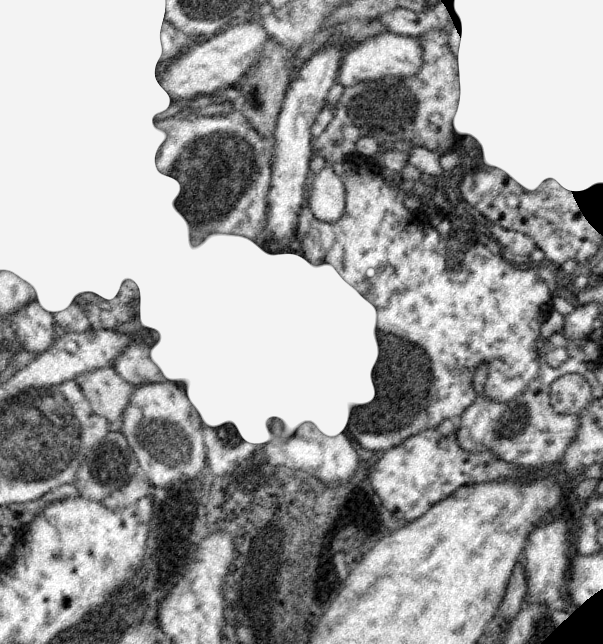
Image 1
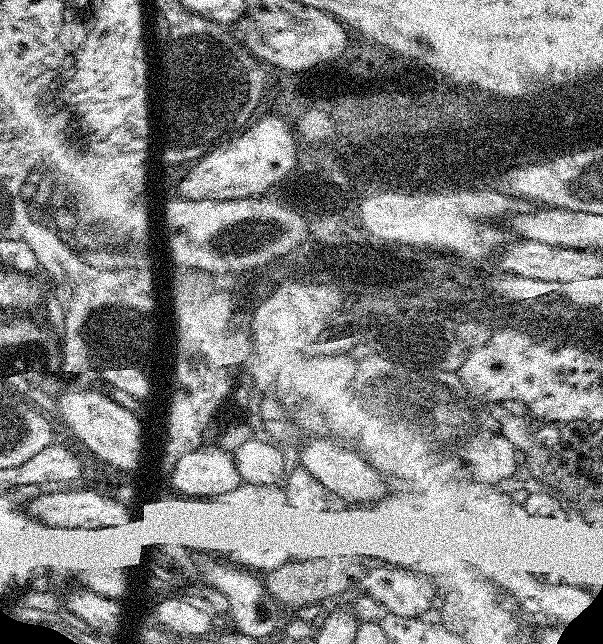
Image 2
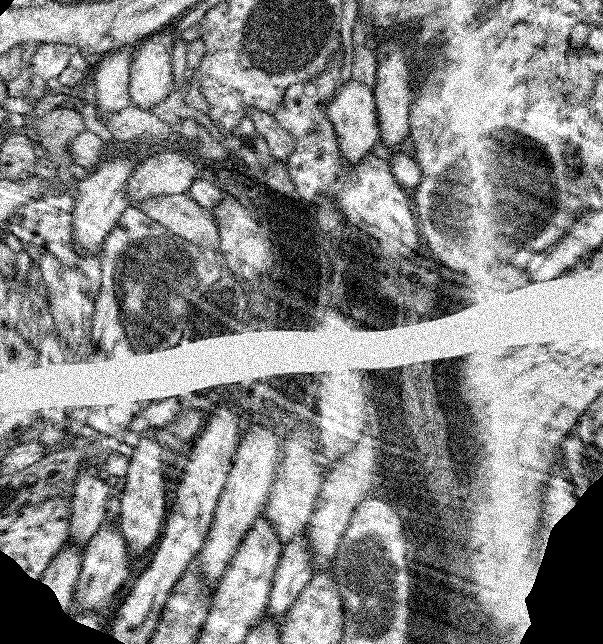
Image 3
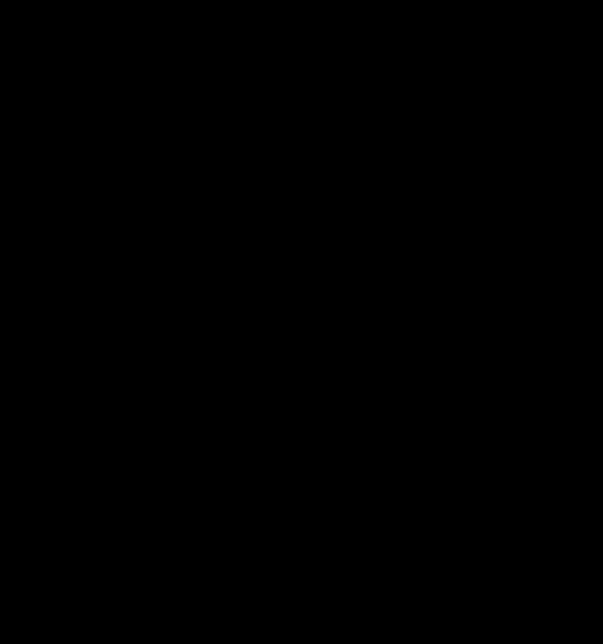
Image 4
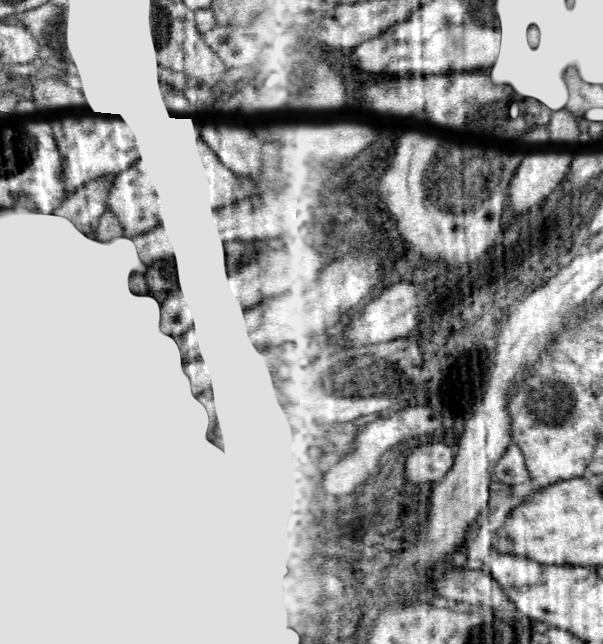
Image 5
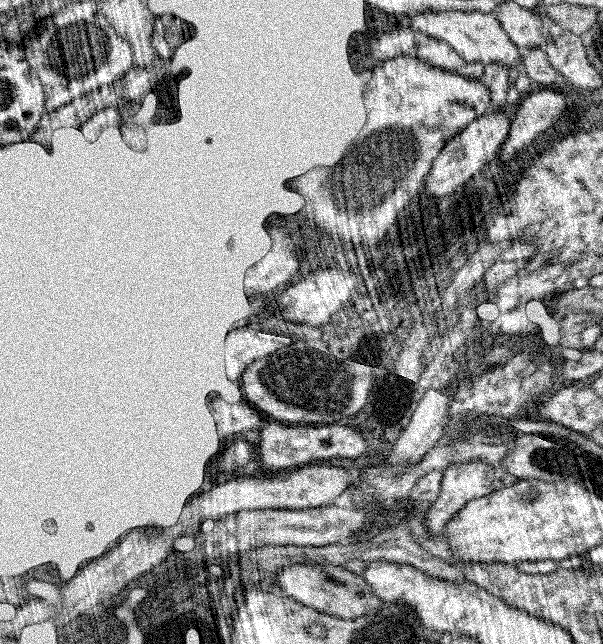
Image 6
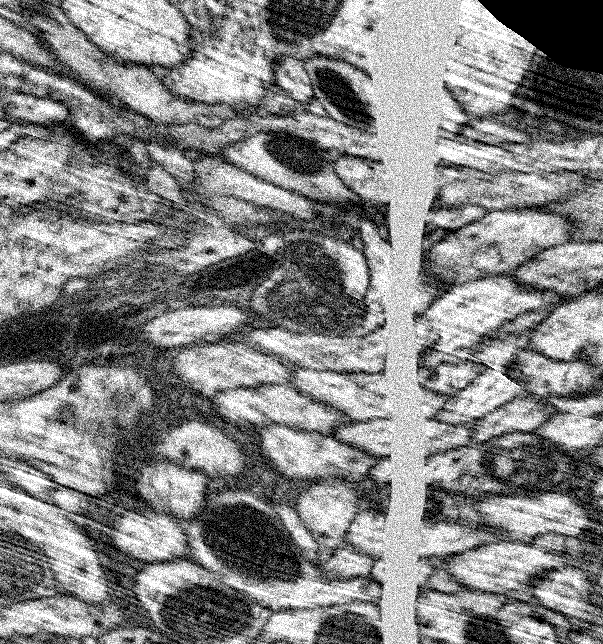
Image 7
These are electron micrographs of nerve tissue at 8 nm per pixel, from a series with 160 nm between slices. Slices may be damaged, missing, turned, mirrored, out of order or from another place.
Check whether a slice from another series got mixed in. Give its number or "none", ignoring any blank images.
none

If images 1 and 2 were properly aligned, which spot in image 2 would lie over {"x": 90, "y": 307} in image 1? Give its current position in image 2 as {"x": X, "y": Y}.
{"x": 271, "y": 420}

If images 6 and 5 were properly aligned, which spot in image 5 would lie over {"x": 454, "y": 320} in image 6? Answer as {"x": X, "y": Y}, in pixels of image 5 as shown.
{"x": 568, "y": 310}

